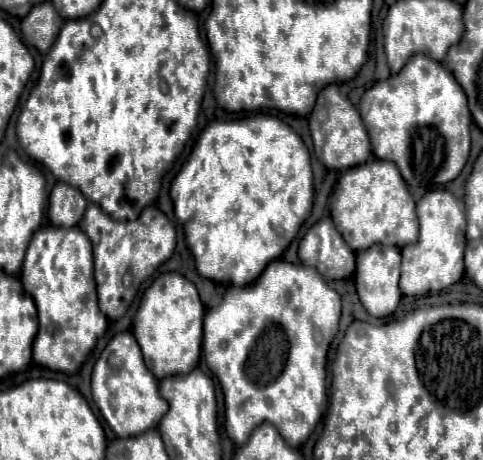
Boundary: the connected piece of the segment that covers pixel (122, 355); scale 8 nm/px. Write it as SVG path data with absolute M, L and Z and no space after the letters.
M132 332L116 334L104 348L92 372L92 400L104 416L106 424L120 438L142 434L144 430L156 428L160 418L168 412L168 402L158 394L158 380L146 368L140 354L140 346Z

